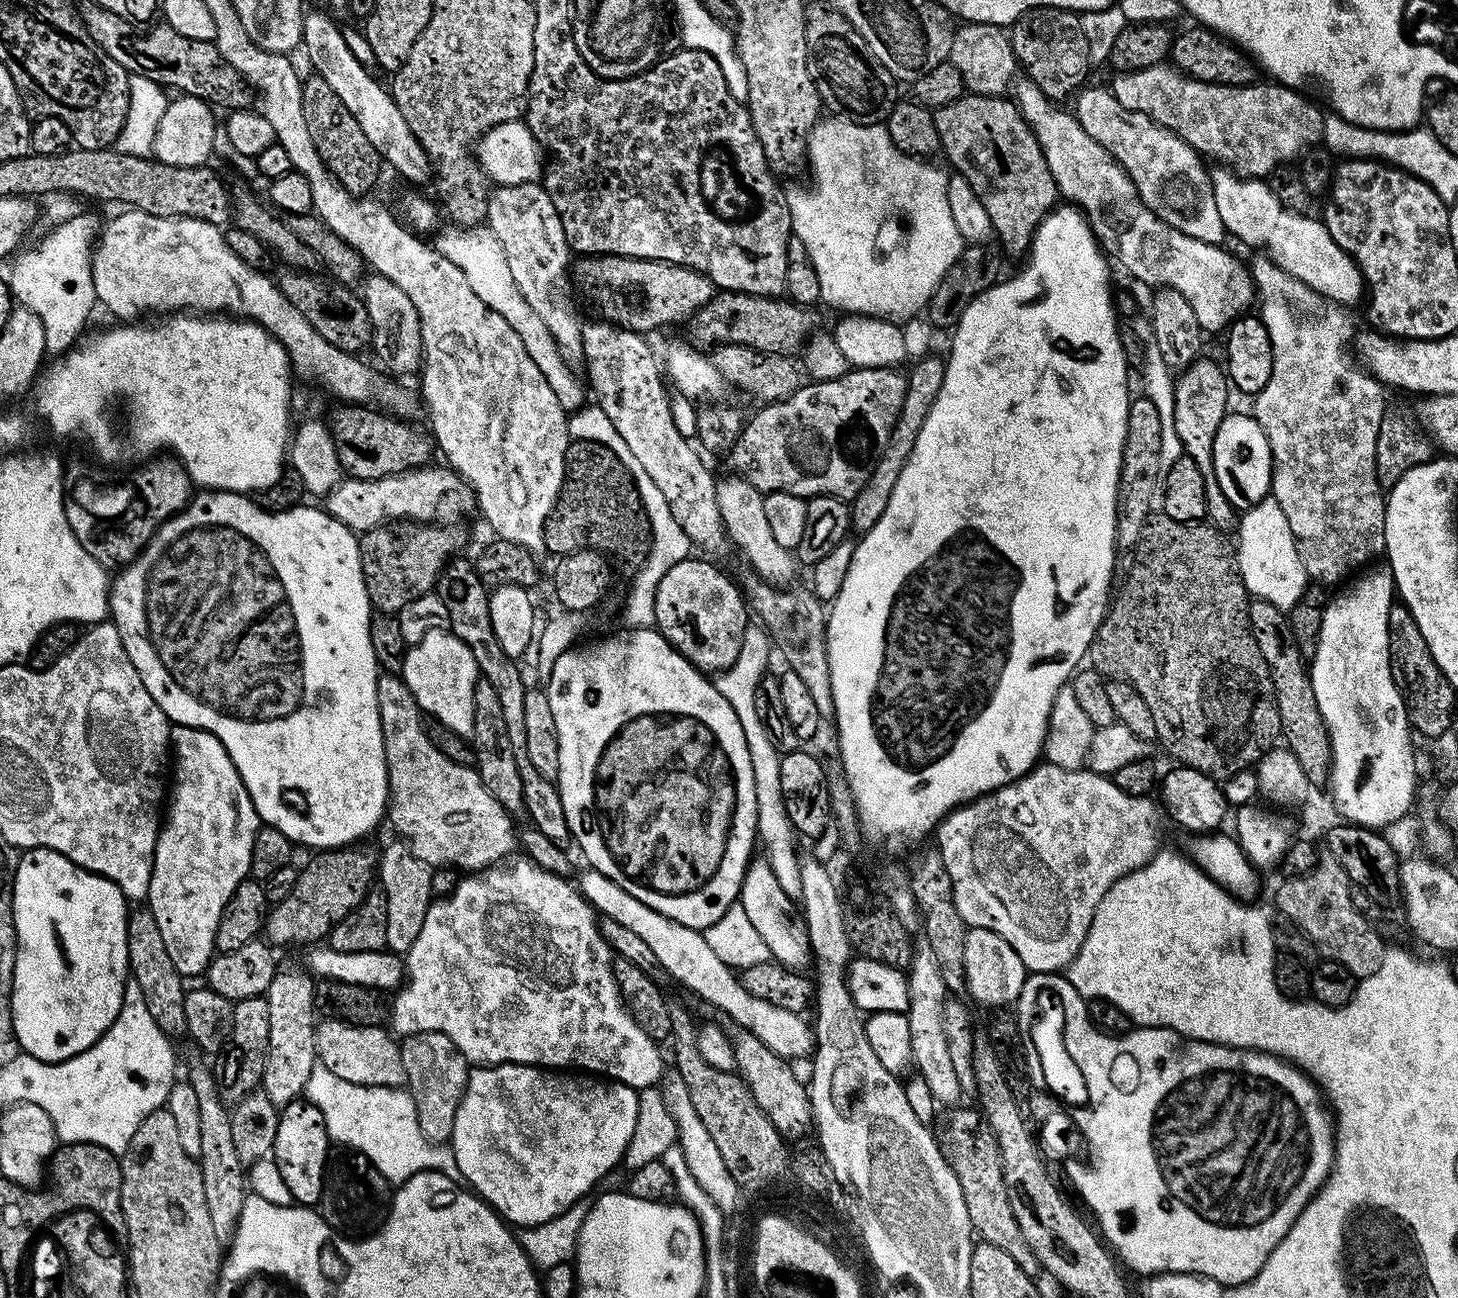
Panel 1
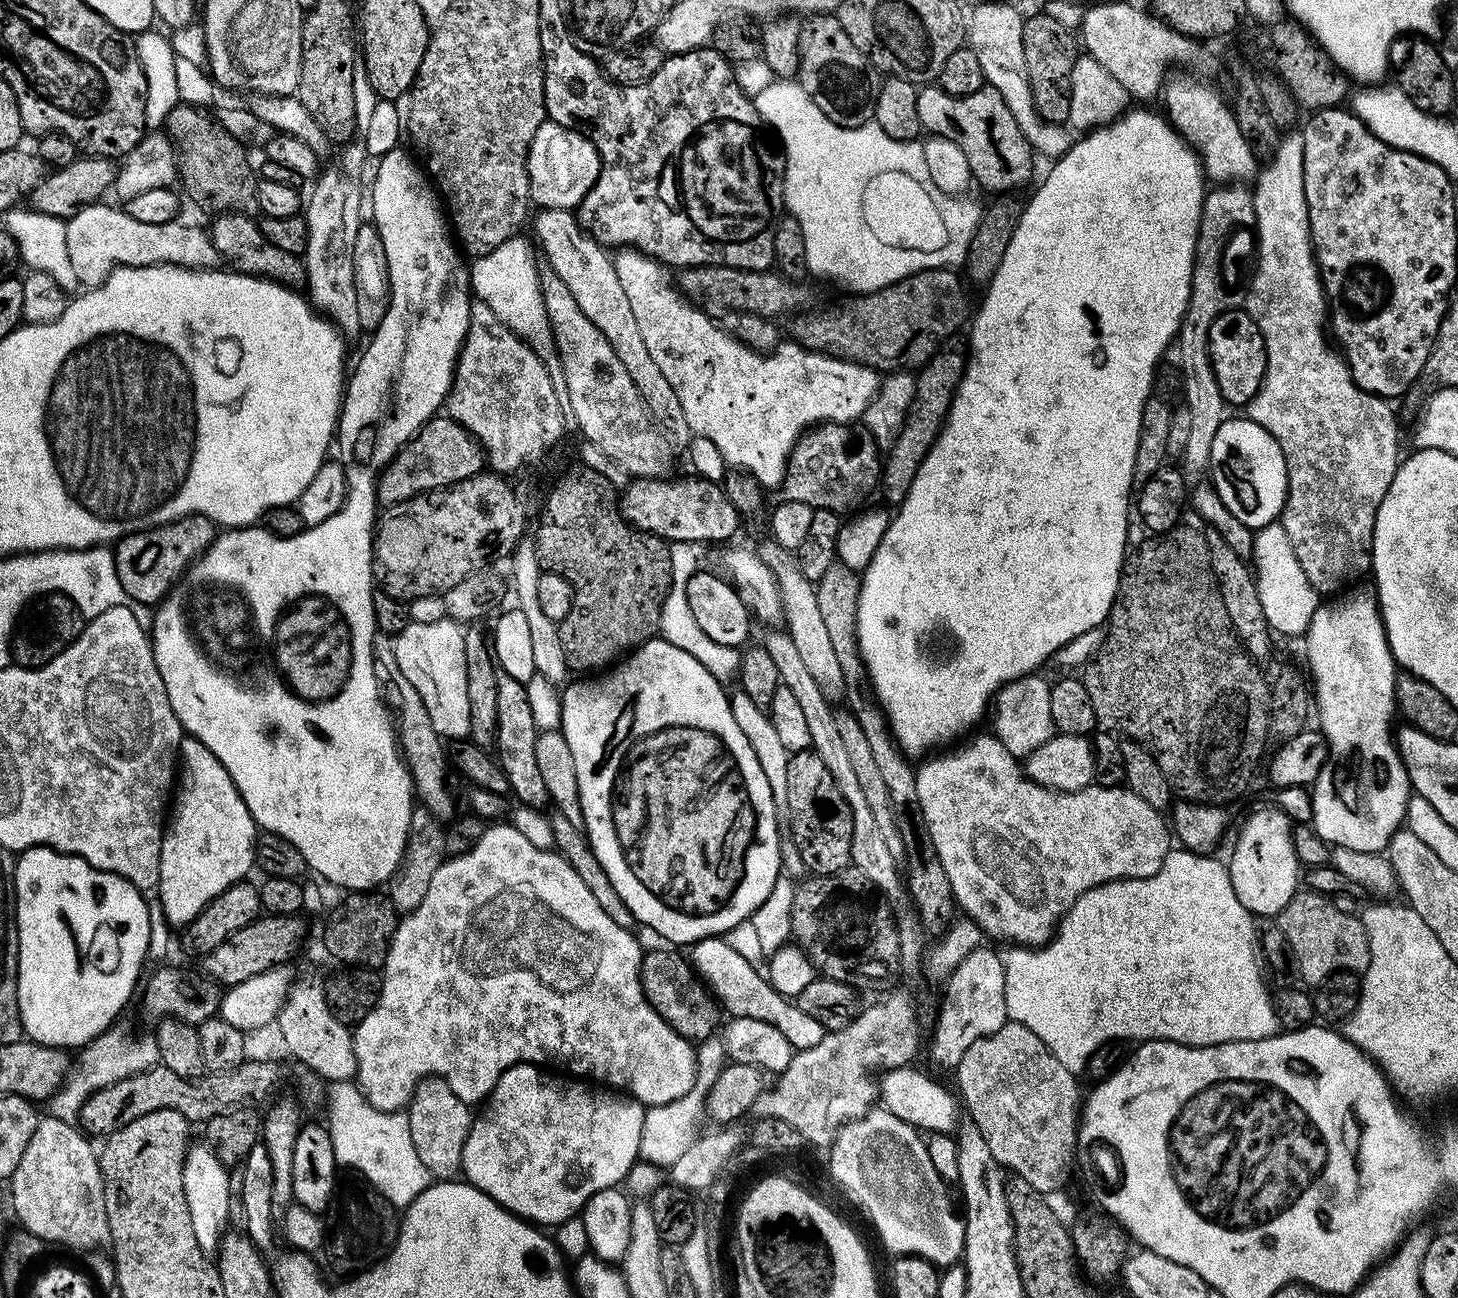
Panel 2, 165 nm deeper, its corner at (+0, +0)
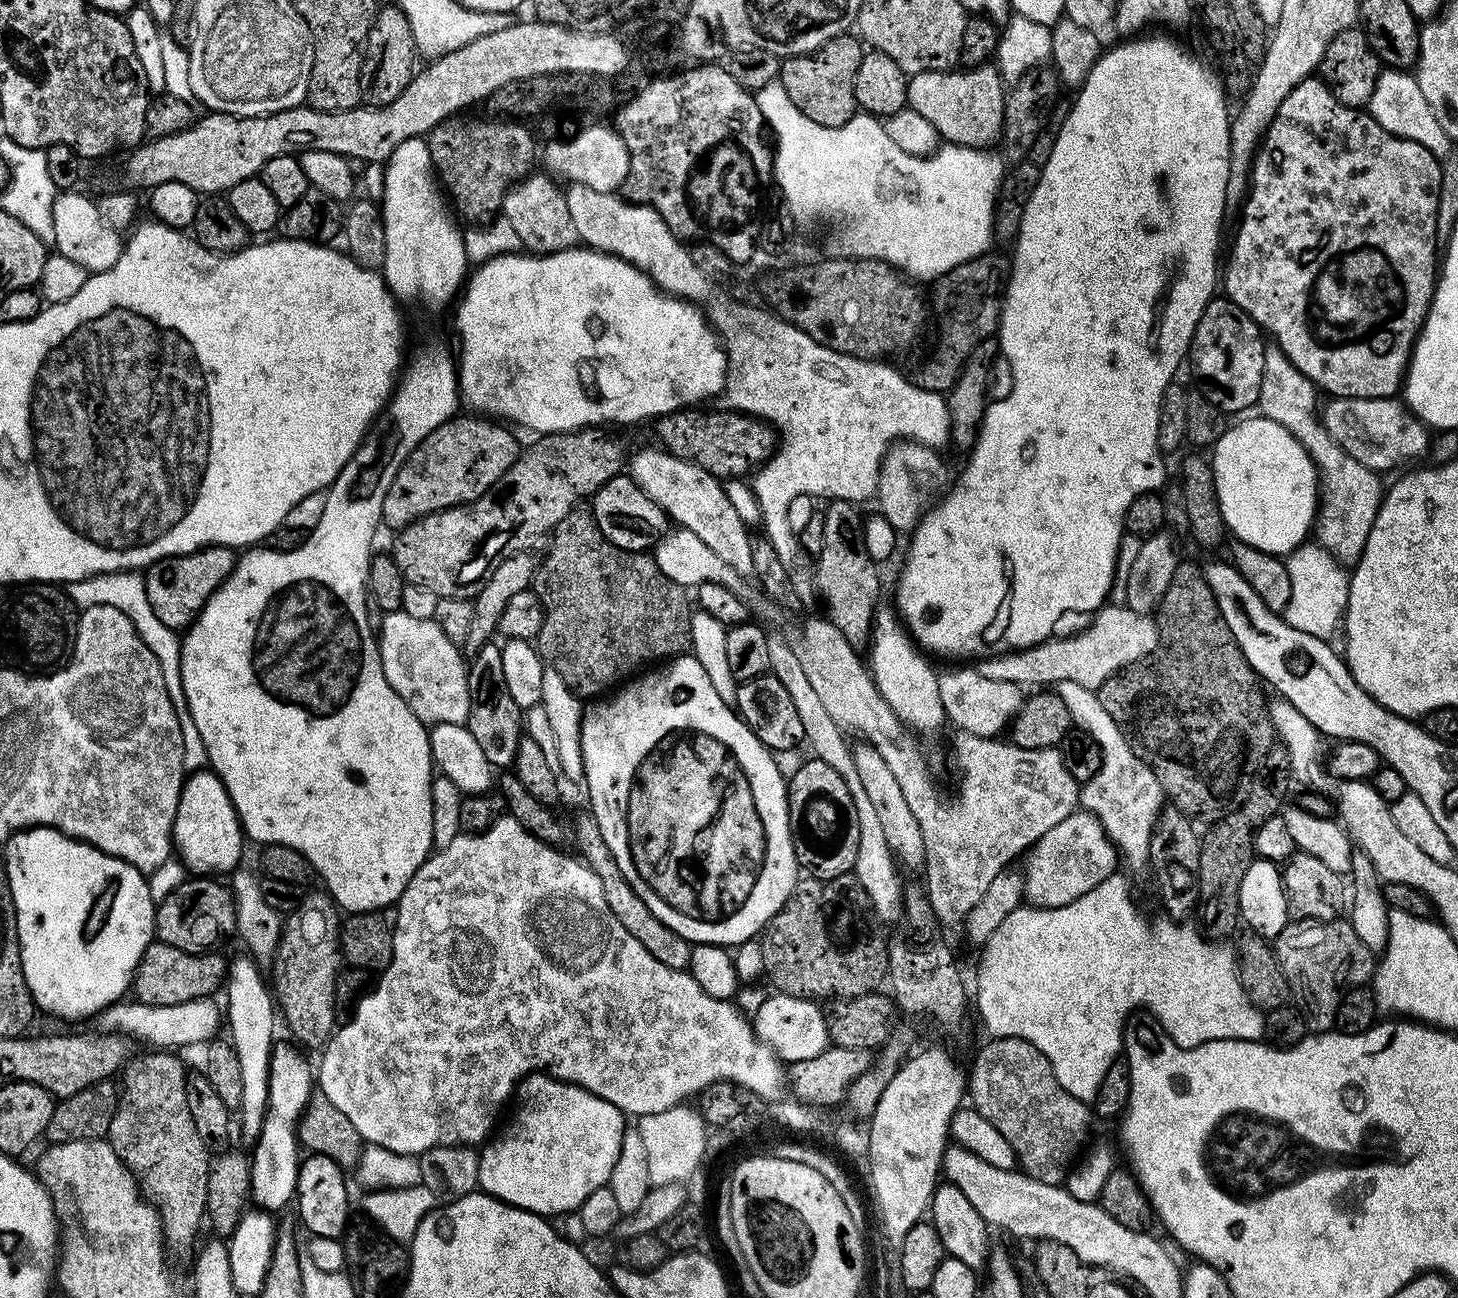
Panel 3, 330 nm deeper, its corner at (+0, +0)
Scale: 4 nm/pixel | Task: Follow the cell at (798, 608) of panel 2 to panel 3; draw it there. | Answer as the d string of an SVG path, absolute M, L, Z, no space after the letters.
M860 742L857 745L851 749L855 769L858 770L859 780L862 781L871 805L878 813L883 833L886 834L887 845L895 856L895 863L904 872L906 870L919 873L924 866L926 846L922 842L922 830L918 826L918 818L914 818L913 812L910 811L910 805L902 794L902 786L898 786L894 774L890 774L890 766L886 766L882 754L878 754L878 750L871 748L867 742Z

